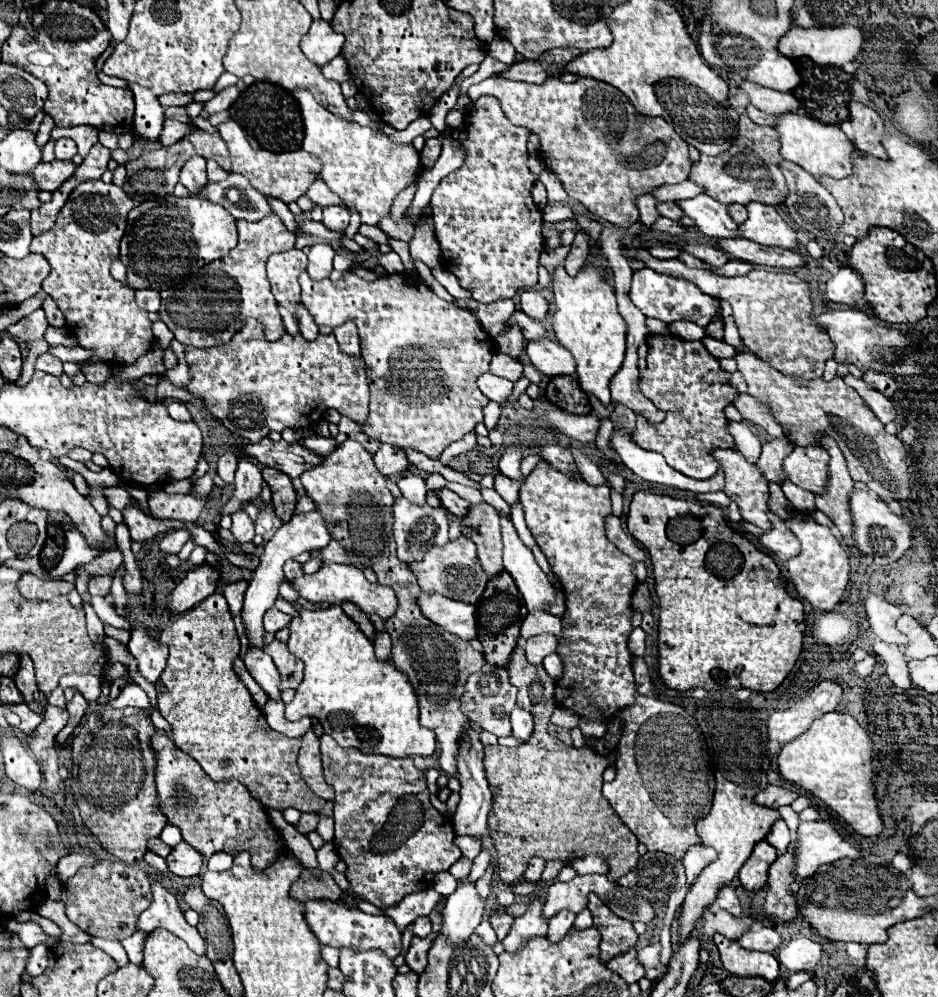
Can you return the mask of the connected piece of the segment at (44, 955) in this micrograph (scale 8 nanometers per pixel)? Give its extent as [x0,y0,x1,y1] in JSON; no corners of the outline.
[26,944,48,978]

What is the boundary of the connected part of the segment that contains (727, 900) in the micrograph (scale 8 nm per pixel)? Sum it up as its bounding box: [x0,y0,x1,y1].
[708,886,742,916]

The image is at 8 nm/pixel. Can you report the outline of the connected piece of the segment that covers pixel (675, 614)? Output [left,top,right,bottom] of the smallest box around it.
[628,492,804,692]

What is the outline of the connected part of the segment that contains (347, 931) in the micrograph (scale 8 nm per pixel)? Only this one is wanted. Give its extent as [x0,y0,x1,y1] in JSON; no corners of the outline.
[306,900,402,958]

